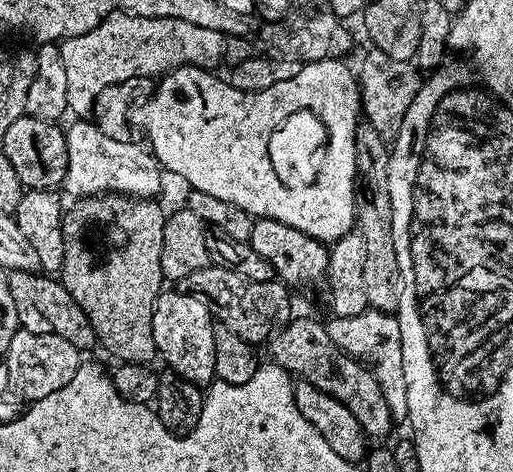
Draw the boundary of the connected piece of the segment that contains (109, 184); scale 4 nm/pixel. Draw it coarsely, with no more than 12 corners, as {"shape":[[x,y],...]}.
{"shape":[[91,120],[66,127],[72,199],[154,199],[165,171]]}

